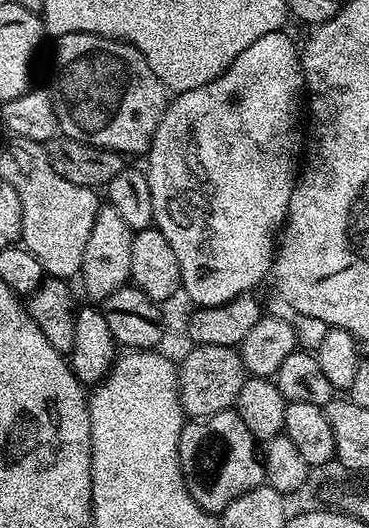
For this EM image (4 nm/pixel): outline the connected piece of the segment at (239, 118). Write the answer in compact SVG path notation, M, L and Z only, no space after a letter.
M278 31L271 35L263 35L263 39L255 39L255 43L251 43L251 47L247 47L247 51L243 51L243 55L239 55L239 59L235 59L235 63L231 63L231 67L227 67L223 75L211 79L211 83L203 83L203 87L178 93L166 104L163 119L153 136L153 144L149 146L147 154L149 166L144 166L143 172L151 187L155 227L160 233L167 235L167 243L171 243L171 251L175 251L175 259L179 259L181 288L185 289L194 306L213 309L216 305L226 305L229 300L256 290L256 285L268 273L270 276L275 265L275 250L279 245L279 234L282 232L286 217L289 216L289 200L293 194L293 188L297 185L299 166L303 161L302 93L303 70L299 45L296 45L285 31Z

